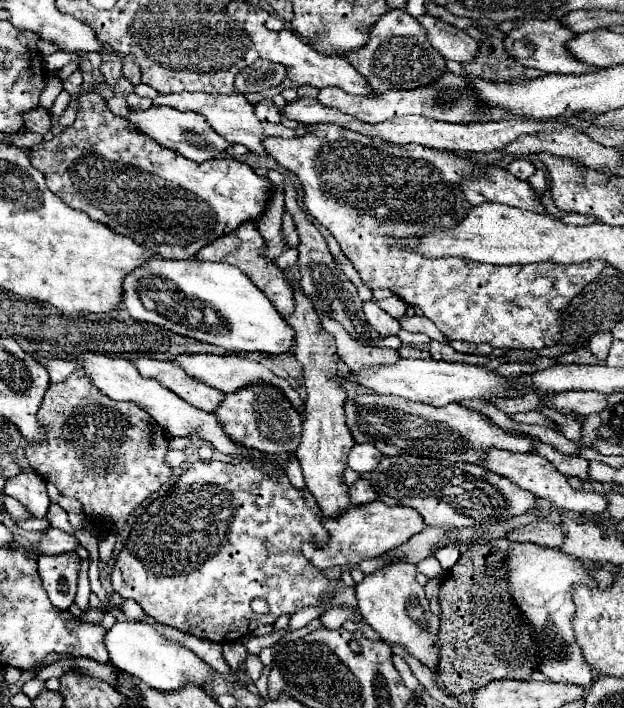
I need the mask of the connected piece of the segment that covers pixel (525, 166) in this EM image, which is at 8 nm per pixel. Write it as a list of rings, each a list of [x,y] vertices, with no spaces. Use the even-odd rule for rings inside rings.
[[[518,158],[518,160],[510,162],[510,164],[508,164],[508,170],[510,170],[516,178],[520,178],[520,180],[528,180],[528,178],[536,172],[534,164],[532,164],[530,160],[524,160],[524,158]]]

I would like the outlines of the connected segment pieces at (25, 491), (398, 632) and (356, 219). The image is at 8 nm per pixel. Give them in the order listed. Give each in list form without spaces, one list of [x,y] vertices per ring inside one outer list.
[[[26,468],[18,476],[8,478],[4,486],[4,494],[20,500],[32,512],[34,518],[44,518],[50,504],[46,482],[32,468]]]
[[[392,560],[376,572],[364,576],[356,586],[356,600],[362,618],[380,634],[384,642],[402,644],[412,656],[436,670],[438,664],[438,624],[440,620],[430,612],[424,588],[416,582],[416,566],[404,560]]]
[[[308,124],[308,132],[304,136],[294,136],[294,138],[268,138],[264,140],[264,148],[266,152],[280,164],[284,166],[286,170],[290,170],[294,176],[298,176],[298,180],[302,182],[302,202],[306,206],[306,210],[338,240],[342,252],[352,260],[354,268],[358,270],[362,282],[370,288],[370,290],[376,290],[376,288],[388,288],[392,290],[396,296],[400,296],[406,304],[410,306],[418,306],[422,310],[422,314],[426,318],[430,318],[440,332],[444,332],[448,338],[452,340],[468,340],[468,342],[488,342],[492,344],[494,348],[526,348],[526,350],[540,350],[544,346],[554,346],[560,338],[560,310],[568,306],[568,302],[588,284],[592,282],[604,268],[604,262],[600,260],[594,260],[594,262],[584,262],[584,264],[526,264],[526,266],[492,266],[492,264],[480,264],[480,262],[472,262],[472,260],[464,260],[464,258],[424,258],[420,254],[412,254],[412,252],[406,252],[406,250],[400,250],[398,246],[394,246],[396,242],[396,236],[410,236],[412,232],[426,232],[426,228],[430,228],[430,224],[434,226],[452,226],[452,222],[464,218],[462,214],[470,208],[470,204],[466,202],[464,194],[460,192],[460,178],[462,176],[468,176],[474,170],[474,166],[468,162],[468,160],[462,160],[454,154],[448,154],[448,152],[440,152],[440,150],[432,150],[432,148],[424,148],[424,146],[418,146],[418,144],[406,144],[406,146],[400,146],[400,144],[392,144],[384,138],[376,138],[376,136],[364,136],[364,134],[358,134],[358,132],[352,132],[352,130],[346,130],[346,128],[340,128],[336,124]]]

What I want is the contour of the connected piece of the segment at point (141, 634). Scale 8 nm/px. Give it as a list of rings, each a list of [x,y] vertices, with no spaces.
[[[116,622],[110,630],[106,630],[104,646],[114,666],[158,690],[176,690],[186,682],[198,686],[212,682],[212,668],[206,662],[202,662],[194,652],[166,640],[146,622]]]

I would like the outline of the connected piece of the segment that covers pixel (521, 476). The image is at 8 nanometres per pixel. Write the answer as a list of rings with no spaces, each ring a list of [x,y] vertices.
[[[490,448],[488,452],[484,452],[482,458],[482,466],[490,468],[492,472],[508,478],[510,482],[514,482],[518,488],[532,492],[536,498],[544,498],[548,502],[552,502],[556,508],[560,510],[568,510],[568,512],[576,512],[576,514],[600,514],[606,510],[608,502],[604,496],[600,494],[592,494],[586,490],[572,490],[566,476],[562,476],[544,456],[528,452],[528,454],[520,454],[520,452],[508,452],[508,450],[498,450],[498,448]]]

